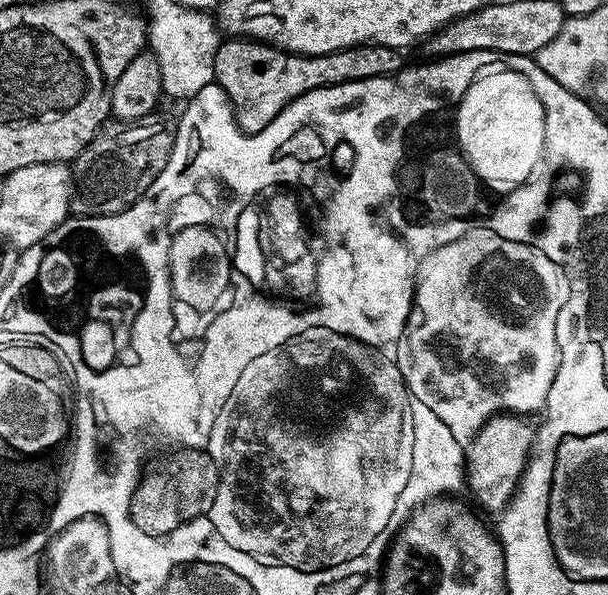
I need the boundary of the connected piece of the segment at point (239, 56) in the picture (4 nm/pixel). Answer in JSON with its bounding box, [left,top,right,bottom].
[214,37,401,133]

